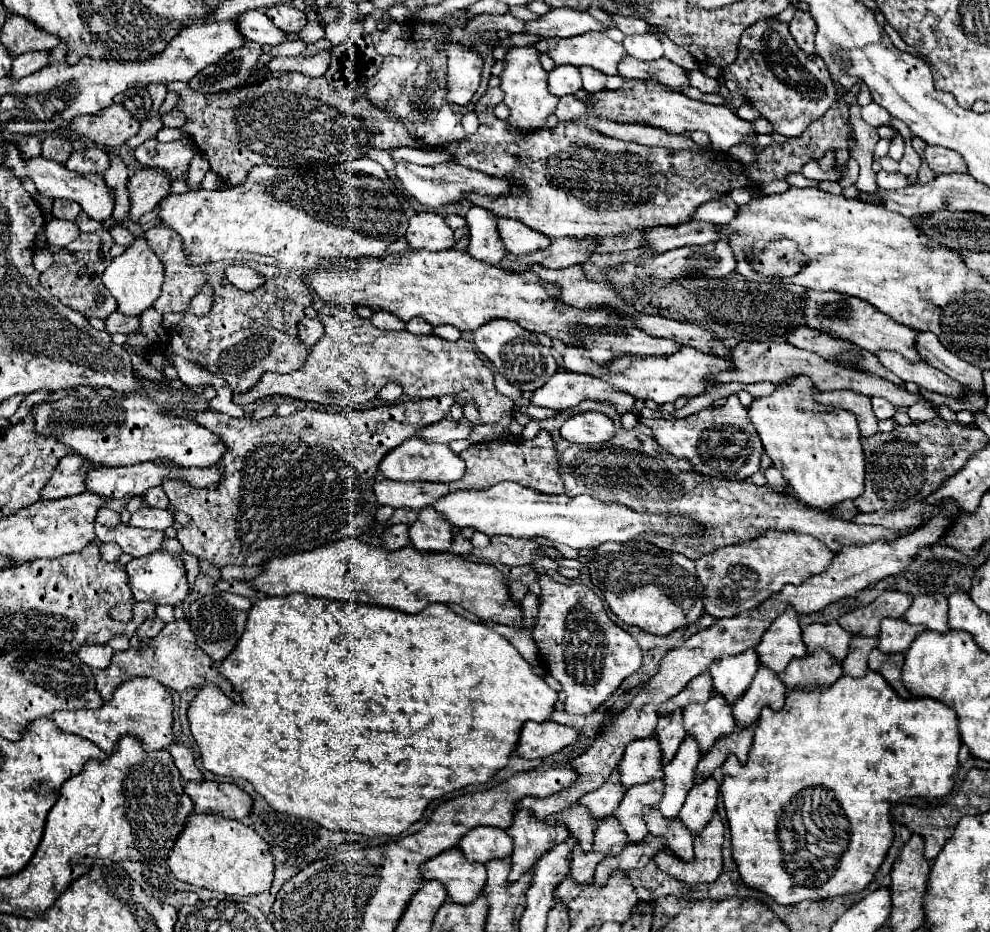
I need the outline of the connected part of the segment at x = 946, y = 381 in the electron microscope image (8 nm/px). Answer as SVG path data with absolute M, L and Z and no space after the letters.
M878 351L874 355L886 369L890 369L902 381L912 381L918 387L942 393L946 397L960 399L964 395L960 383L954 383L954 379L950 379L946 373L930 367L928 363L910 363L908 359L902 359L902 355L894 355L894 351Z

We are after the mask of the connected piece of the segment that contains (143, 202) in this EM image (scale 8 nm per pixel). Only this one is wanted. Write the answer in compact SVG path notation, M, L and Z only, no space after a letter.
M140 169L134 173L132 179L128 179L126 187L130 193L130 221L140 221L140 217L150 211L160 199L164 199L170 191L170 179L162 175L162 171L156 169Z

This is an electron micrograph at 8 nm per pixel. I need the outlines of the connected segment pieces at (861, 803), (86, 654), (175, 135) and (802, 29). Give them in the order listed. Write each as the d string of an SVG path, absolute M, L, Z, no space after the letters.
M868 671L862 679L840 677L832 687L822 691L804 691L794 689L787 696L786 703L780 711L772 711L768 707L762 709L762 715L754 727L754 743L750 747L750 755L746 765L740 765L736 757L730 757L722 765L722 783L720 793L724 799L724 809L728 817L730 837L732 837L732 857L738 865L738 873L742 881L772 897L778 905L796 905L802 901L814 899L830 899L834 895L850 895L862 891L876 875L882 865L886 851L894 839L892 825L888 819L888 811L892 801L900 801L904 797L924 797L926 801L946 797L954 787L954 775L958 771L958 751L960 751L960 735L958 735L958 719L954 711L940 701L934 699L900 699L890 685L876 671Z
M86 645L80 647L78 657L82 659L82 663L86 663L88 667L96 667L96 669L106 669L110 665L110 657L112 657L112 647L110 645Z
M162 128L156 133L156 139L162 143L171 142L183 137L183 133L178 128Z
M798 9L794 19L790 21L790 33L804 53L814 53L814 31L816 23L810 17L810 13Z

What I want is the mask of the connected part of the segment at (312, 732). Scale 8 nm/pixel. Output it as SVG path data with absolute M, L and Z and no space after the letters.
M292 593L288 597L264 597L248 611L246 631L236 649L218 665L222 675L236 685L242 701L234 703L216 685L206 685L198 691L188 709L190 731L200 747L204 767L220 777L242 777L254 785L254 789L280 813L304 817L328 831L352 831L366 837L400 835L412 823L422 819L430 801L440 799L466 785L488 783L500 769L506 767L508 757L518 745L520 729L526 721L550 721L558 693L546 685L542 677L532 671L532 665L490 625L468 621L456 615L442 603L428 605L424 611L410 615L396 609L378 605L362 605L350 601L328 601L308 597L304 593Z

